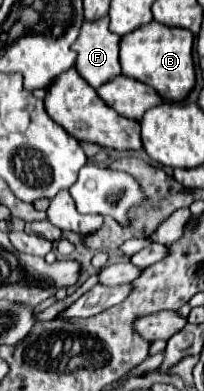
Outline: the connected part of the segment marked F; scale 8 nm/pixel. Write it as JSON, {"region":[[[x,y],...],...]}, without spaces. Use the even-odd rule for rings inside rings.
{"region":[[[109,18],[85,22],[73,50],[77,52],[75,68],[81,78],[95,90],[121,74],[119,36],[109,32]]]}

